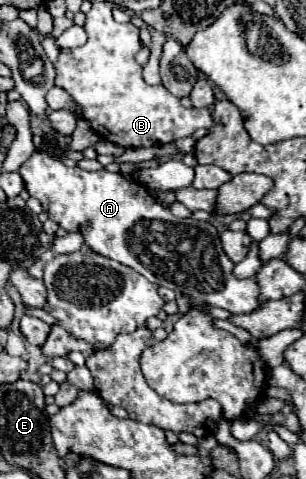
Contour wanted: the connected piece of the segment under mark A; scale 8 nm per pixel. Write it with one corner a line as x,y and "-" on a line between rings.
41,150
33,152
19,168
19,174
27,192
41,202
49,218
67,232
81,232
85,244
101,256
131,266
157,286
225,308
231,314
247,314
259,306
257,282
233,276
233,262
221,248
217,228
211,222
173,216
171,210
159,204
137,180
107,170
85,172
77,166
69,168

